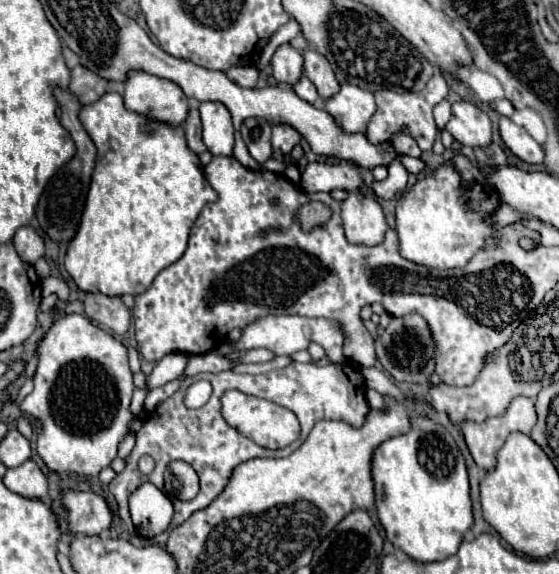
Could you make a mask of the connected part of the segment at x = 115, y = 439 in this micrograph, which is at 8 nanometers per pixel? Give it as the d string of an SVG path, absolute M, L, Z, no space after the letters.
M66 313L52 323L50 331L40 341L38 367L32 381L34 389L20 403L20 411L26 417L38 417L42 421L36 449L44 463L52 471L72 471L90 477L96 477L104 467L110 467L118 457L118 445L130 433L130 421L136 419L130 411L134 383L128 365L128 349L84 315Z

